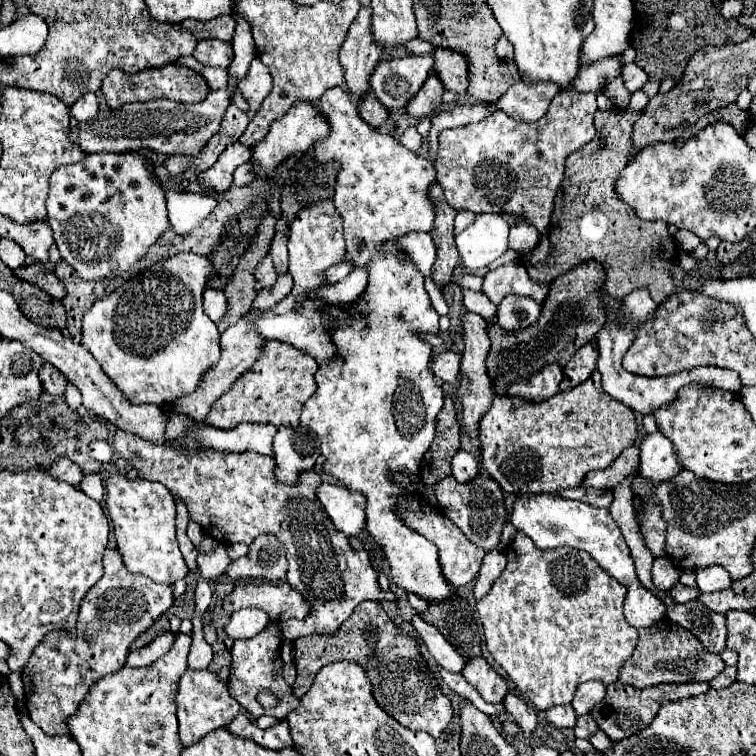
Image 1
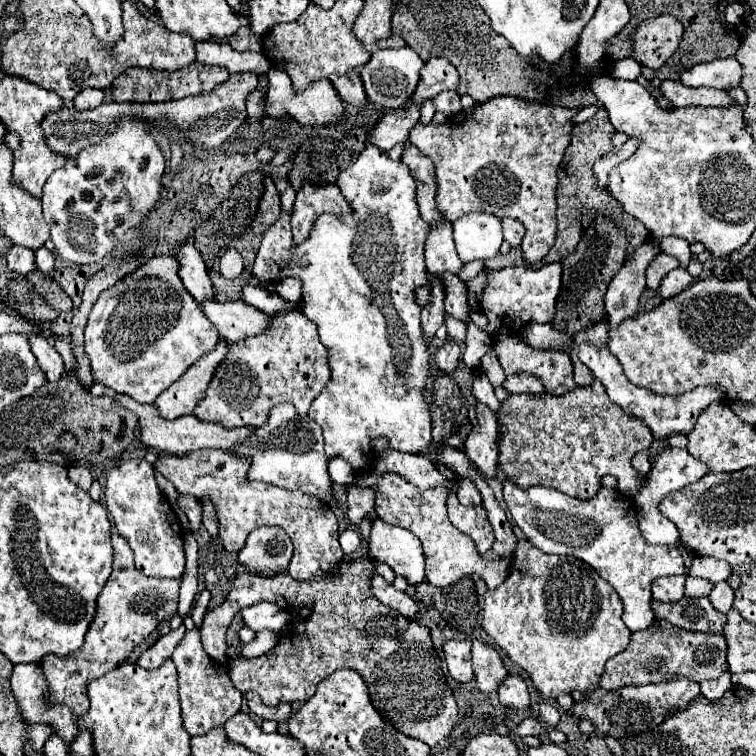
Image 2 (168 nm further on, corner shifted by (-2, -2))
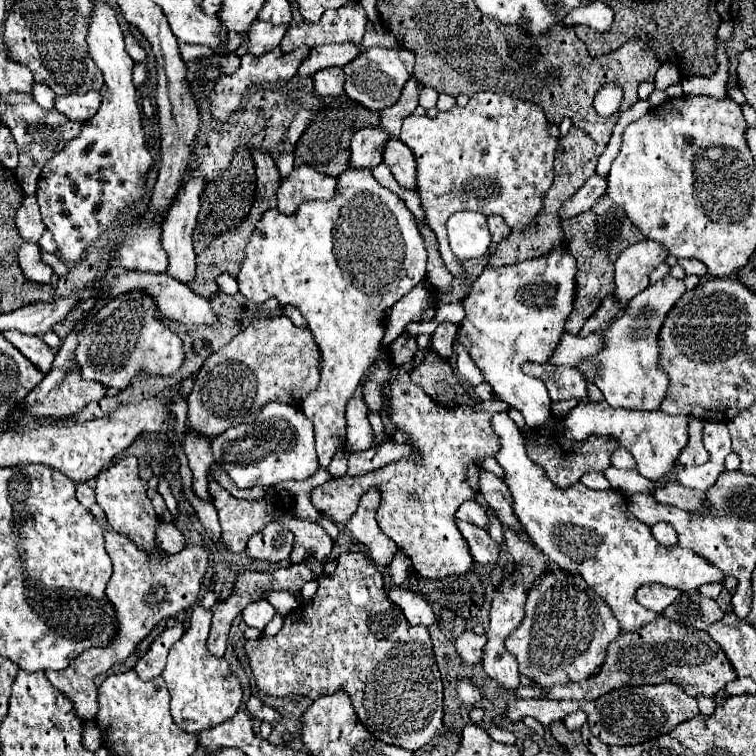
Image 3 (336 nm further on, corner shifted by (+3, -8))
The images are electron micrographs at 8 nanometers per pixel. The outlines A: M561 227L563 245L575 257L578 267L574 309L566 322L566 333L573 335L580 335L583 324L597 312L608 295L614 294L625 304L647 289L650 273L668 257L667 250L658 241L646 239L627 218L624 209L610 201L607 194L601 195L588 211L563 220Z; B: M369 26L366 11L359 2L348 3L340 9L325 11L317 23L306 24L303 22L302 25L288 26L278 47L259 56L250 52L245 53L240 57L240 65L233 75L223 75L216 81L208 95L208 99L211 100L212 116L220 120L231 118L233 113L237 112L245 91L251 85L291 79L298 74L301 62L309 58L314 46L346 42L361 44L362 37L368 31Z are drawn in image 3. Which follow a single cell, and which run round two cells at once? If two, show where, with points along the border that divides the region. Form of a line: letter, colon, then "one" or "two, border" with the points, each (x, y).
A: two, border (646, 239), (627, 246), (614, 261), (614, 293)
B: two, border (278, 47), (284, 52), (291, 51), (302, 45), (310, 45), (312, 47)

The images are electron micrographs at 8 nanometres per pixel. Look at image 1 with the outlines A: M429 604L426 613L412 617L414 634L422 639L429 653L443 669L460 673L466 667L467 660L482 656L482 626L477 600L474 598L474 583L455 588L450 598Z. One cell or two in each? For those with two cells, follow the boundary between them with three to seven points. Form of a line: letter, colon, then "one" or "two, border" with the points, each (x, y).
A: two, border (419, 615), (462, 653), (466, 660)

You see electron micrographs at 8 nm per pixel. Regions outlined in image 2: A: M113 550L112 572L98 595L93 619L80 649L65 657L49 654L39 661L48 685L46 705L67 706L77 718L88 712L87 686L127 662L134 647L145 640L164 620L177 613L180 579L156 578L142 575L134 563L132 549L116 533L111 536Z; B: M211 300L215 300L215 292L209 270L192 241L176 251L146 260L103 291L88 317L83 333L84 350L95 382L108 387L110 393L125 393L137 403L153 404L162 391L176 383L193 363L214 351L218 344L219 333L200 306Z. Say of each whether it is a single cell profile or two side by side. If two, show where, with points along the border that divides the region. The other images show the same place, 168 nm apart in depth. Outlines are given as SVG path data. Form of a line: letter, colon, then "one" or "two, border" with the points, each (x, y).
A: one
B: two, border (176, 251), (174, 255), (178, 261), (178, 274), (181, 282), (199, 305)

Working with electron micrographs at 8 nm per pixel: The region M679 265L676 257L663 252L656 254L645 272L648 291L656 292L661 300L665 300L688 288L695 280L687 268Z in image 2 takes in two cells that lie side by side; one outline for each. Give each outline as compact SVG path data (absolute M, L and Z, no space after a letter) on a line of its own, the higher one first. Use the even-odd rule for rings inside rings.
M663 252L656 254L645 272L645 281L647 283L648 291L656 292L663 279L666 278L666 275L673 269L677 269L679 265L680 261L678 261L676 257L665 255Z
M678 266L677 269L670 271L666 278L663 279L660 287L656 290L656 295L661 300L668 299L684 289L688 288L693 283L694 278L688 273L687 268Z

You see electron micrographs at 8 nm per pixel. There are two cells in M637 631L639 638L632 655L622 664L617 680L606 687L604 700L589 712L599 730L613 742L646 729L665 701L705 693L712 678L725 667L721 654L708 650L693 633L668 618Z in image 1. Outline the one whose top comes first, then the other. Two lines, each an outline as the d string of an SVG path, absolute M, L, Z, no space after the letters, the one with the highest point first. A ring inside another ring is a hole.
M663 618L650 627L637 629L639 638L634 651L620 669L617 680L634 688L652 687L660 683L688 684L710 682L723 671L725 664L719 653L711 652L684 627Z
M616 680L609 683L606 687L606 697L601 703L592 707L589 714L598 724L599 730L605 733L605 736L611 741L623 741L629 735L635 735L642 729L646 729L656 718L660 706L665 701L673 701L700 695L709 690L709 682L693 682L688 684L670 684L660 683L652 687L634 688L632 685L625 685Z

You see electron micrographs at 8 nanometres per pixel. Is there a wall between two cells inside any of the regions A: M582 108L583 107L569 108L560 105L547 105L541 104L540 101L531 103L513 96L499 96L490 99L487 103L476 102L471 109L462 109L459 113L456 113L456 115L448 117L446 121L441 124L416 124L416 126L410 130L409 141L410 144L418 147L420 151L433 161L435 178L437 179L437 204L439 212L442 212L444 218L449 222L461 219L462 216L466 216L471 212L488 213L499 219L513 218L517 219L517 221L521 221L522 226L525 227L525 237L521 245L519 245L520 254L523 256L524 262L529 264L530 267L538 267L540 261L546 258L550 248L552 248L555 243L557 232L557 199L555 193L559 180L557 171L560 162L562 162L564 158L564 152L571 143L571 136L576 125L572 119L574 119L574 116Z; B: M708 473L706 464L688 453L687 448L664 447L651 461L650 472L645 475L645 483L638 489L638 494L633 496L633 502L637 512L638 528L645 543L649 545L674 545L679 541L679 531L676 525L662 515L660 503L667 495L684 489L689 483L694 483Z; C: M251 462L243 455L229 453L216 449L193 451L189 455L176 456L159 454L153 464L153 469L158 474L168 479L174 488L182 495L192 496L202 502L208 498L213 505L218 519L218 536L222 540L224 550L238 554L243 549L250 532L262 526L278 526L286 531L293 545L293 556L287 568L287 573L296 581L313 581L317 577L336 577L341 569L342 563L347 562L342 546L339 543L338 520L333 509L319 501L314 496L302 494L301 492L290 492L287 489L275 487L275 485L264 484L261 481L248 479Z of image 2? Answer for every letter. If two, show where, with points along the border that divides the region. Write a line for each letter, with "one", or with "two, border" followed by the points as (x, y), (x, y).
A: one
B: one
C: one

